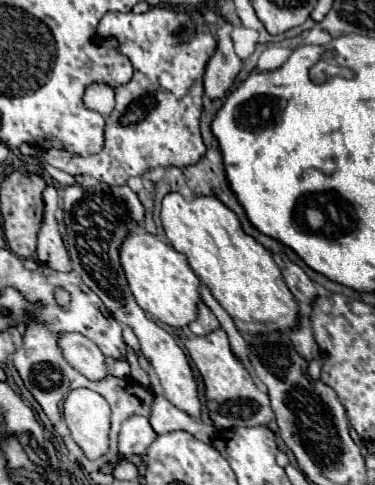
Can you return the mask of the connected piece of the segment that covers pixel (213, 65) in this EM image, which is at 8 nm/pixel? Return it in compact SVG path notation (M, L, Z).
M222 21L220 27L214 27L216 39L218 39L218 49L216 49L214 57L208 61L206 75L204 75L204 89L206 89L206 97L210 97L210 99L224 97L226 91L234 85L234 79L242 69L242 61L234 53L230 29L232 29L232 25L226 21Z

